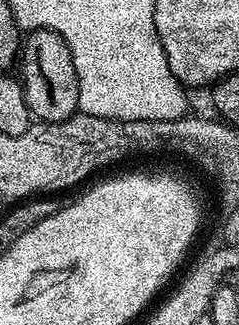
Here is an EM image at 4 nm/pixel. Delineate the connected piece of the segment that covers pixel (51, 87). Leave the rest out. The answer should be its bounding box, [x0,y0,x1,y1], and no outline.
[21,30,78,123]

